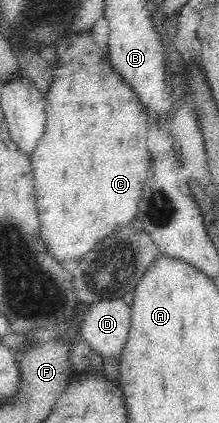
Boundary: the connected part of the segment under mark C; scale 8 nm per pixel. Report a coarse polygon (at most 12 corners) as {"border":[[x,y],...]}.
{"border":[[89,31],[33,151],[40,238],[62,267],[133,226],[150,116]]}

